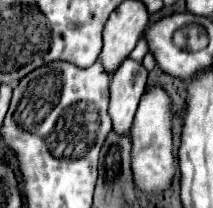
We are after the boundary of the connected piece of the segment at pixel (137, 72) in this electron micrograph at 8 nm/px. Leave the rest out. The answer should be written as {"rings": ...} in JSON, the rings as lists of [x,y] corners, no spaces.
{"rings":[[[128,58],[114,72],[114,76],[110,80],[108,114],[114,122],[114,130],[118,136],[126,136],[130,132],[134,112],[136,112],[140,96],[144,94],[144,88],[146,88],[146,78],[148,78],[148,70],[140,62]]]}

